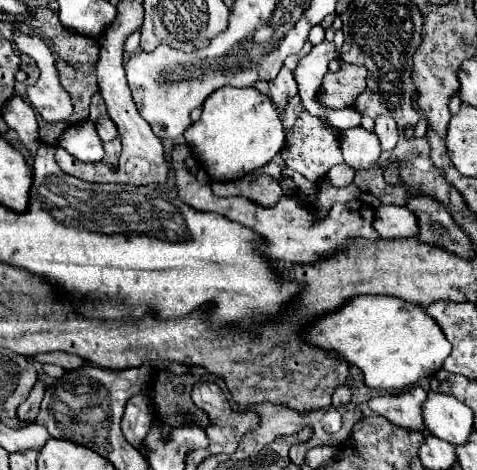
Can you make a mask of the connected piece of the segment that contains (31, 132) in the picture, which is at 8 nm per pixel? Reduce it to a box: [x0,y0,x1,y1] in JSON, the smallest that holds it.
[1,96,39,158]

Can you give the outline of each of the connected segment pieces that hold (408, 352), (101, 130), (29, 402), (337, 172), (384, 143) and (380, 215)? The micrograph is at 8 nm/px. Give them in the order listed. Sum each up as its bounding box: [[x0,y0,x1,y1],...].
[[305,294,451,392],[95,114,117,142],[17,382,45,424],[329,162,355,186],[374,116,399,150],[373,206,419,238]]

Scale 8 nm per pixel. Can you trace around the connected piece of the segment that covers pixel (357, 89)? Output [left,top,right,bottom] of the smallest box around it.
[321,62,367,108]

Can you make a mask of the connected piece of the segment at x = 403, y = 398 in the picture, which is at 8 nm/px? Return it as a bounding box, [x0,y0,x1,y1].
[369,386,427,430]

